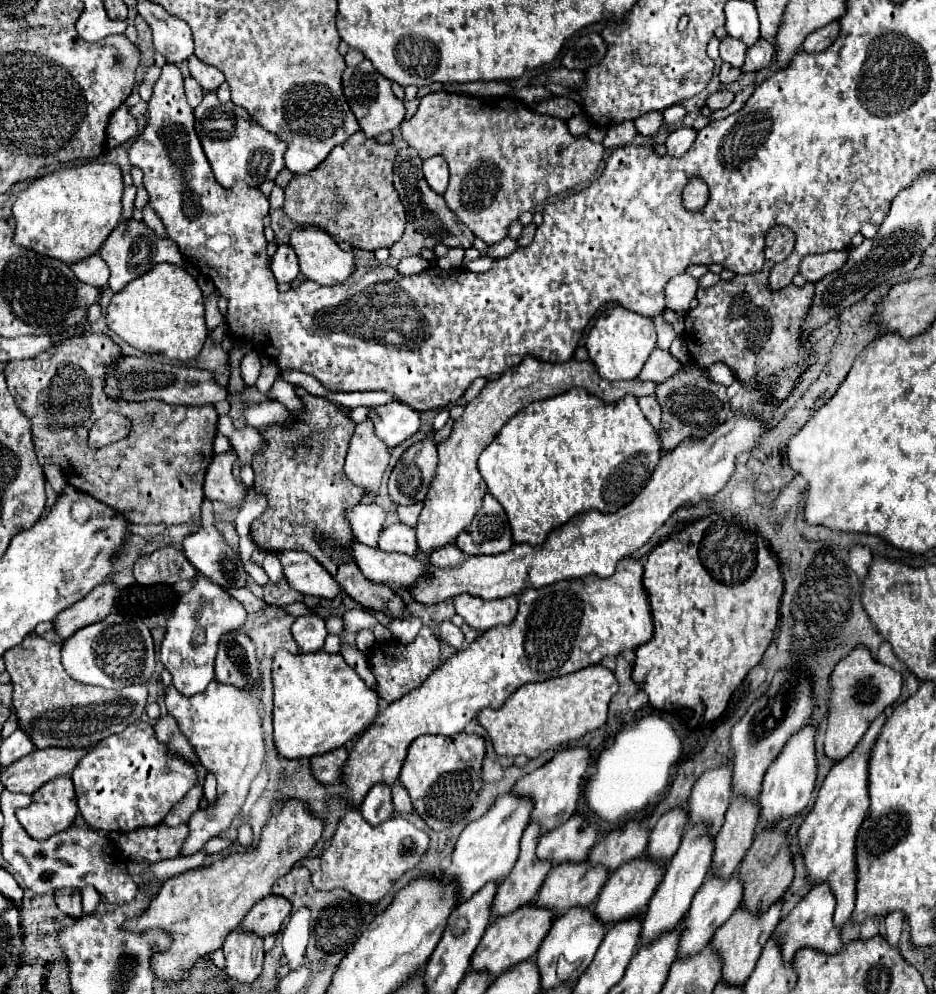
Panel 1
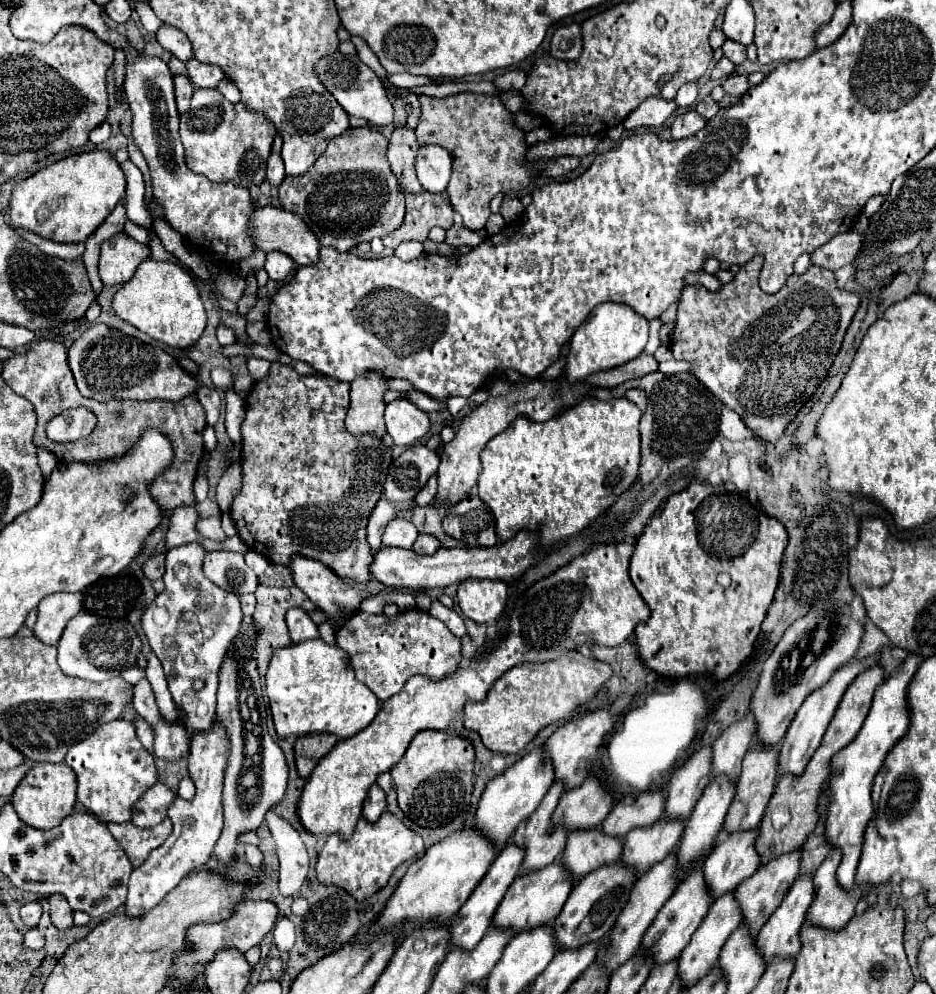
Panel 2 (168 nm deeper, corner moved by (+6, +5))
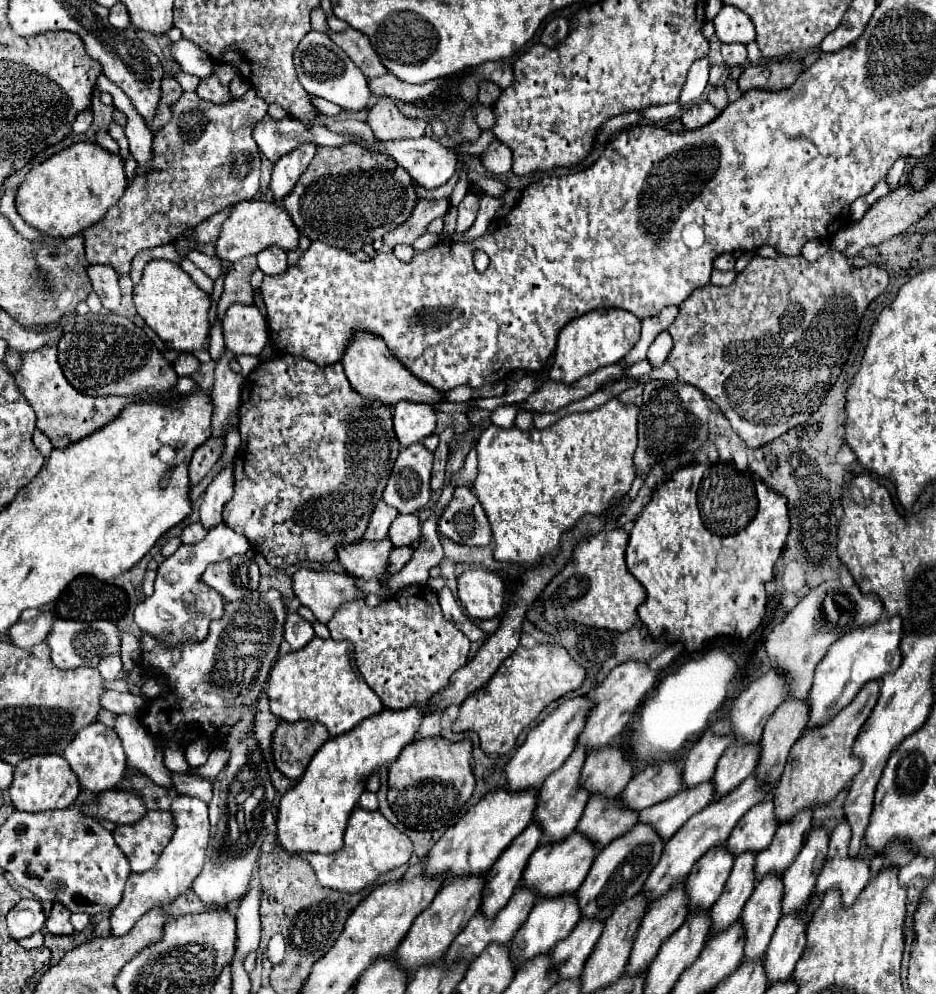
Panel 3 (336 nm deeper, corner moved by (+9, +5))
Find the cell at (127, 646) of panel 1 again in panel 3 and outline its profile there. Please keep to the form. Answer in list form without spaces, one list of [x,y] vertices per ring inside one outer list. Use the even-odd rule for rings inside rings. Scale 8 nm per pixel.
[[[57,619],[53,623],[51,635],[47,639],[51,647],[51,659],[59,669],[77,669],[77,667],[97,667],[101,659],[109,655],[119,655],[121,651],[121,631],[111,621],[73,621],[73,619]]]

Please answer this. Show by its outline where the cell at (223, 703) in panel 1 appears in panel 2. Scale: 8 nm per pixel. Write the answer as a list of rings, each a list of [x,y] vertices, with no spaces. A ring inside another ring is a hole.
[[[218,723],[212,725],[208,735],[194,735],[188,757],[188,773],[196,785],[196,795],[192,801],[180,797],[172,801],[172,807],[168,807],[168,817],[174,825],[172,835],[164,841],[164,845],[152,851],[152,855],[142,867],[136,867],[132,871],[124,909],[128,917],[140,917],[152,907],[156,907],[164,899],[164,895],[172,891],[188,873],[202,867],[212,857],[216,839],[222,831],[222,777],[226,767],[226,753],[228,739]]]

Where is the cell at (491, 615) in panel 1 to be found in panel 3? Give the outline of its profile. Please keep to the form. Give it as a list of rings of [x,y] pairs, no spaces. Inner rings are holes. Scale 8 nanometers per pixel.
[[[471,569],[457,583],[459,599],[471,619],[493,619],[503,611],[505,583],[501,577],[483,569]]]

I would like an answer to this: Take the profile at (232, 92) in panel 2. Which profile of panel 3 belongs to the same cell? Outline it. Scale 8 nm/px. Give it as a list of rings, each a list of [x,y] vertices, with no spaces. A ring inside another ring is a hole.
[[[239,75],[229,83],[229,91],[233,99],[239,99],[245,91],[249,91],[249,83],[245,83],[245,79],[241,79]]]

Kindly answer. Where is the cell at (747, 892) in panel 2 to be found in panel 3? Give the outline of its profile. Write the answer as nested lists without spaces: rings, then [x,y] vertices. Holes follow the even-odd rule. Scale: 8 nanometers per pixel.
[[[801,811],[793,823],[779,825],[773,843],[761,851],[761,855],[755,857],[755,877],[757,881],[763,881],[763,877],[771,873],[785,873],[799,851],[805,845],[805,839],[811,831],[811,811]]]

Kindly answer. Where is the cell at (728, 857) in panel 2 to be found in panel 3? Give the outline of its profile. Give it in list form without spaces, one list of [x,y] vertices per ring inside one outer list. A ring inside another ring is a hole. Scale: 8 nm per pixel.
[[[765,799],[751,807],[735,825],[725,847],[733,857],[741,853],[759,853],[767,849],[777,831],[777,819],[773,813],[773,801]]]

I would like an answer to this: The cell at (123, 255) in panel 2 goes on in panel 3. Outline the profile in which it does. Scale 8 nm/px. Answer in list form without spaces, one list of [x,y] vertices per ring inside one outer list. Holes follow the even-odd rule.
[[[89,265],[87,275],[91,279],[93,291],[101,297],[101,303],[105,309],[115,311],[121,301],[121,291],[119,291],[119,273],[115,267],[109,265]]]

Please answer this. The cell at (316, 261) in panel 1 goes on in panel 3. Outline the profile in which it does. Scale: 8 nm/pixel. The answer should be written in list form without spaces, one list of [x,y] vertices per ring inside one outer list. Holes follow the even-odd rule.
[[[241,201],[231,211],[229,219],[221,227],[221,235],[215,241],[217,253],[221,259],[231,263],[247,257],[257,255],[267,247],[281,247],[283,251],[295,251],[299,247],[299,231],[291,221],[291,215],[279,207],[279,203],[265,203],[265,201]]]

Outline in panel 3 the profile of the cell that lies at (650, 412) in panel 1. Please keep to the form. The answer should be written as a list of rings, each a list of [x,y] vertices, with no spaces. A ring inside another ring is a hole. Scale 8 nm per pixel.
[[[637,385],[637,387],[633,387],[633,389],[627,389],[627,391],[623,391],[621,395],[619,395],[619,401],[623,401],[623,403],[633,403],[633,405],[641,405],[641,399],[643,399],[643,385]]]

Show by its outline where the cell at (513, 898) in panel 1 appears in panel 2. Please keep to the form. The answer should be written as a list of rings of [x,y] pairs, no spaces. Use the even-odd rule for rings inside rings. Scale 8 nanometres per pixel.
[[[554,781],[538,809],[528,819],[524,819],[520,827],[516,827],[512,843],[526,847],[522,871],[530,873],[542,869],[550,865],[556,857],[560,857],[560,851],[564,851],[564,831],[552,831],[552,827],[548,827],[548,823],[552,823],[552,811],[556,809],[562,791],[564,787],[560,787],[560,783]]]

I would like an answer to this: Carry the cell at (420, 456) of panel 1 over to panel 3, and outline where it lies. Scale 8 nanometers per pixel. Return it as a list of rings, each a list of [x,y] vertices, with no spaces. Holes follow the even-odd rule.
[[[413,443],[401,449],[391,477],[387,481],[383,501],[393,505],[399,513],[415,513],[429,503],[429,479],[433,467],[433,453],[423,443]]]

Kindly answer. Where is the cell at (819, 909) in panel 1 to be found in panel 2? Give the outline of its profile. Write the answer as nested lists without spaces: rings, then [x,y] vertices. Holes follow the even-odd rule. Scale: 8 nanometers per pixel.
[[[832,849],[832,853],[824,859],[824,863],[814,873],[816,897],[812,907],[808,909],[808,917],[806,917],[808,923],[826,929],[842,929],[852,919],[856,903],[864,897],[862,887],[844,891],[840,883],[836,883],[838,865],[840,865],[840,851]]]

